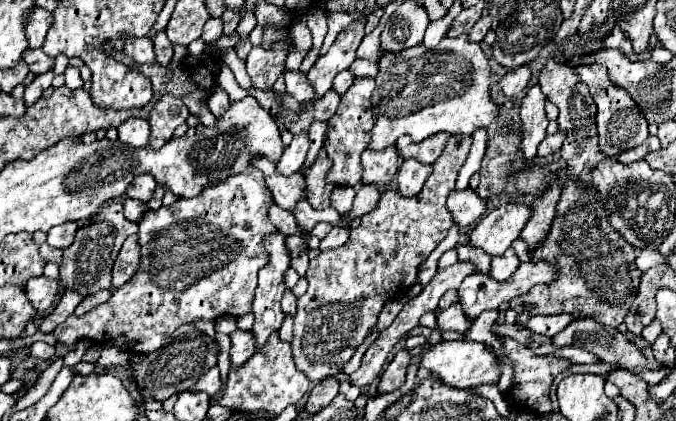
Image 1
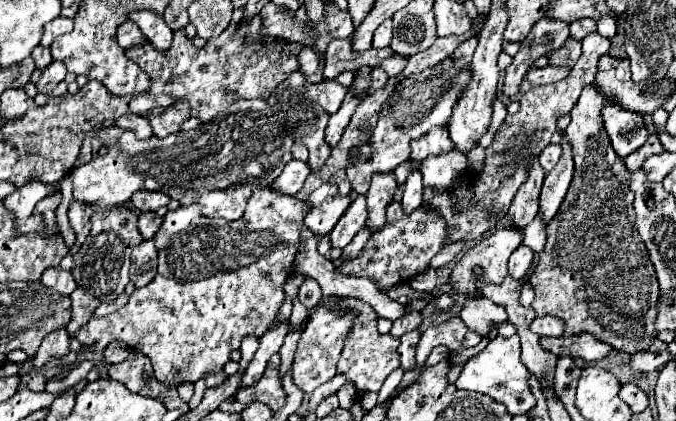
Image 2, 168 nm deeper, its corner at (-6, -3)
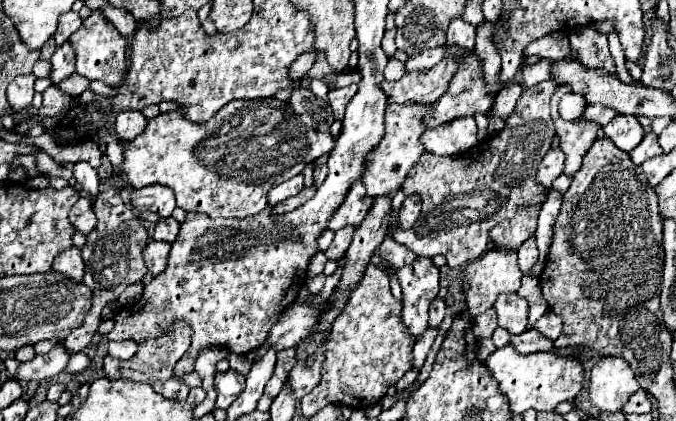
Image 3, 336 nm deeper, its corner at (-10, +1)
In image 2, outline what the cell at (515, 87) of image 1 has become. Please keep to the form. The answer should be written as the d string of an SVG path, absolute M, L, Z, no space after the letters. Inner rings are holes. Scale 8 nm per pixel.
M541 67L541 69L531 69L527 73L527 81L537 87L537 85L547 85L547 83L557 83L563 81L567 75L571 73L571 69L559 69L559 67Z

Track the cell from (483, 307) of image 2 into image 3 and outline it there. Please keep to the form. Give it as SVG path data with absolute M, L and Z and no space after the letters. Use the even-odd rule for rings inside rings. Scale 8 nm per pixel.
M517 293L499 295L493 303L497 311L497 325L509 333L523 333L527 327L527 301Z

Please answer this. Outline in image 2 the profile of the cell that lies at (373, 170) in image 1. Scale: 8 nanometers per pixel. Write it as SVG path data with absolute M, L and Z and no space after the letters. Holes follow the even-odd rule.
M385 173L385 175L373 175L371 187L367 191L367 223L365 227L375 233L375 229L381 229L385 225L385 213L387 205L393 201L393 193L397 189L395 175Z

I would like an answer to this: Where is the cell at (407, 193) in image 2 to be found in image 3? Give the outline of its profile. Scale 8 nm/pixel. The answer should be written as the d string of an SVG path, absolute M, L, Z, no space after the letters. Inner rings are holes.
M409 195L405 201L403 201L403 207L399 211L399 223L401 223L401 229L411 229L413 223L417 221L421 213L421 197L419 195Z

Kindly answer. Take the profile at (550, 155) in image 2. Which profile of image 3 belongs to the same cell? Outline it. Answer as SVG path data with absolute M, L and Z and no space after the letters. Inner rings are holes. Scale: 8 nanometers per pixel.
M551 149L543 161L539 163L539 171L537 171L537 181L543 185L543 187L551 187L553 179L557 179L561 173L563 173L563 161L565 161L565 155L561 149Z

